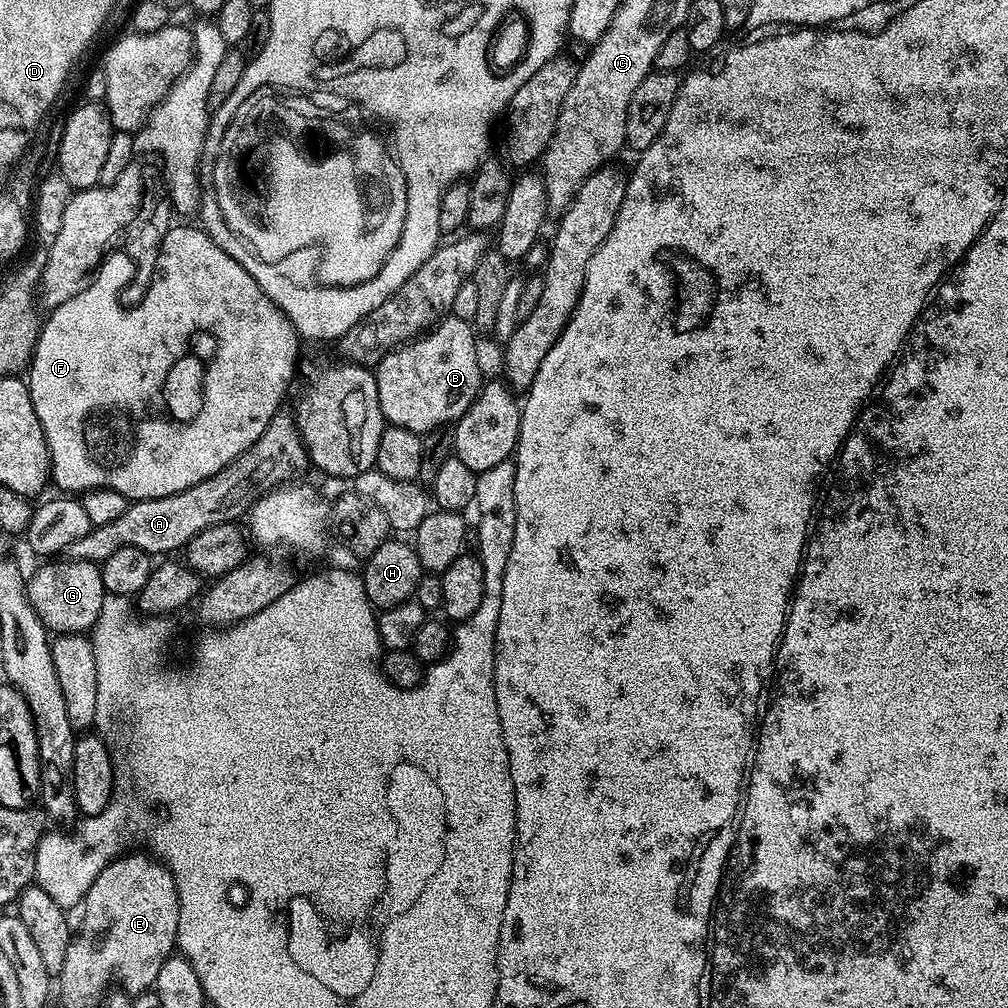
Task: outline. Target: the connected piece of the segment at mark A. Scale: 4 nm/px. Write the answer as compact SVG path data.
M284 415L275 416L266 426L262 438L258 438L258 442L254 442L254 446L250 446L238 458L234 458L234 462L230 462L222 470L218 470L218 474L198 482L198 486L190 486L186 490L182 490L178 494L170 494L166 498L138 500L129 503L126 514L122 514L122 518L110 522L107 526L93 527L90 534L86 534L86 538L78 538L78 542L74 542L74 546L68 548L67 559L69 561L103 562L106 558L110 558L110 554L114 554L116 550L122 550L124 546L134 547L149 554L157 554L156 552L176 554L172 552L178 551L179 548L181 551L202 530L206 530L210 526L239 521L239 516L241 515L241 519L261 494L289 483L293 478L299 477L296 475L304 467L306 469L309 467L308 452L304 448L299 430L296 428L295 419L291 415Z

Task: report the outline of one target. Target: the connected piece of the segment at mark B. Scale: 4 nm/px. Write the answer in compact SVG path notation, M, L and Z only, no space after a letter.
M451 314L444 317L439 324L428 329L407 344L401 344L387 352L380 363L375 365L378 402L385 421L391 427L405 428L421 434L451 425L474 402L482 387L480 380L480 360L476 357L476 336L473 325L467 320L460 320Z

